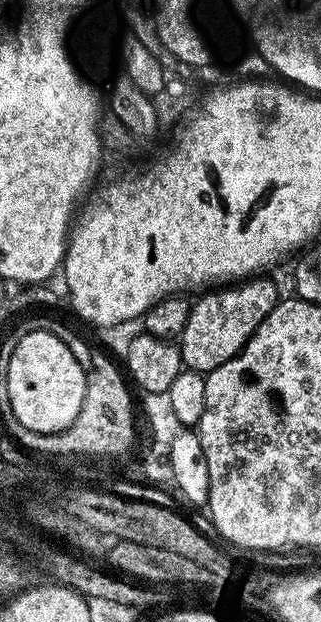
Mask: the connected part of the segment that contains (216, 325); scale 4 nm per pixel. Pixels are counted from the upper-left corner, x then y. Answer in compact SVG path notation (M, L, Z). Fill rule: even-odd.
M254 276L224 288L213 288L198 298L201 299L190 305L187 328L183 328L179 345L184 369L196 370L202 376L234 358L279 301L277 286L269 276Z

